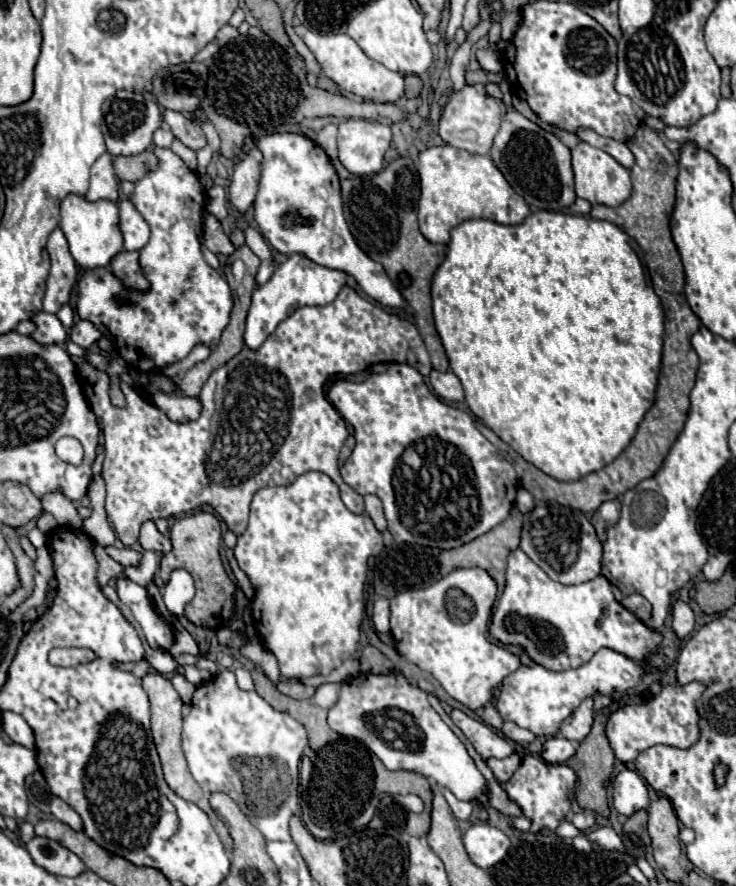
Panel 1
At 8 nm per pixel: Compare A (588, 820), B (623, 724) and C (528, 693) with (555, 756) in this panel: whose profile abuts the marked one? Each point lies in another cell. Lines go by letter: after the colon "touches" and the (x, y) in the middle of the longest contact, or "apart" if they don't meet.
A: apart
B: apart
C: touches (550, 736)

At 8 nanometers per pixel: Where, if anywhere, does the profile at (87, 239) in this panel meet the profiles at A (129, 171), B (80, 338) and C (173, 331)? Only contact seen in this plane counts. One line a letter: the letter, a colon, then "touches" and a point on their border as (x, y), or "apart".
A: apart
B: apart
C: touches (95, 267)

